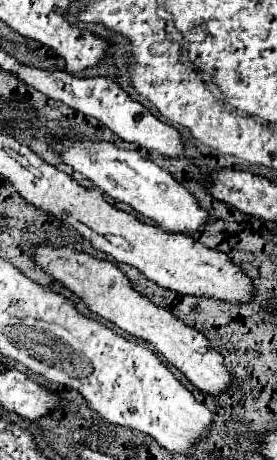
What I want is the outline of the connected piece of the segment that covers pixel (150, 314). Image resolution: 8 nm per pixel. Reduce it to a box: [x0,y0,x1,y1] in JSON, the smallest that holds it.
[33,245,233,395]

